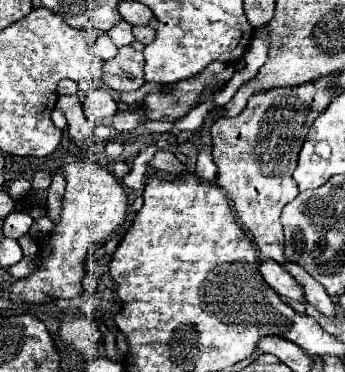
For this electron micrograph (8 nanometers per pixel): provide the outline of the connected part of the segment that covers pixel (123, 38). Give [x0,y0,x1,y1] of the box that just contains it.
[107,21,135,47]

